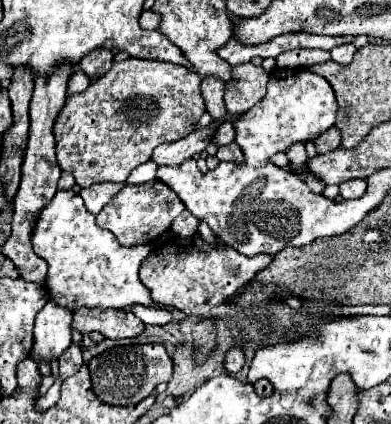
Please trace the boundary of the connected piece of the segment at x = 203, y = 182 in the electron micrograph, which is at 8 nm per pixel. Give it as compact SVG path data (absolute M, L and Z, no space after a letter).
M280 68L270 74L268 92L260 104L234 120L234 142L242 148L246 162L220 162L216 170L202 174L196 160L178 166L160 166L158 178L172 188L184 206L206 220L220 240L244 256L278 254L286 246L306 246L316 238L344 234L364 218L364 196L358 200L332 202L314 194L296 174L270 164L270 156L284 152L294 142L314 140L334 126L336 98L332 86L308 70Z

